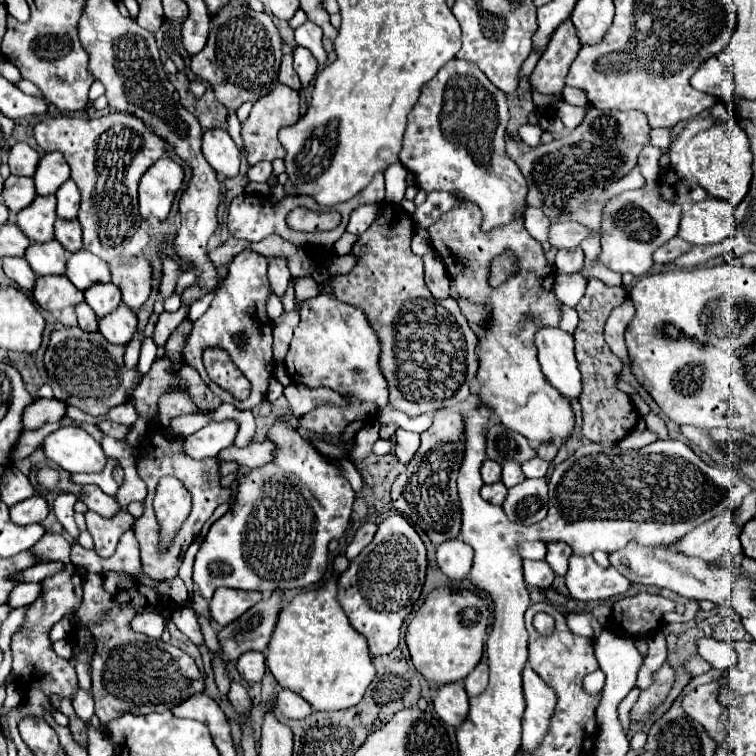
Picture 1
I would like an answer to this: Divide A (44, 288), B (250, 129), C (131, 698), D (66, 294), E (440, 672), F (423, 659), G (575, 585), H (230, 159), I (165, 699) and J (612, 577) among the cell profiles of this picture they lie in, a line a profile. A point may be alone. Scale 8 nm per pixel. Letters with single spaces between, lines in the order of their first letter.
A D
B
C I
E F
G J
H

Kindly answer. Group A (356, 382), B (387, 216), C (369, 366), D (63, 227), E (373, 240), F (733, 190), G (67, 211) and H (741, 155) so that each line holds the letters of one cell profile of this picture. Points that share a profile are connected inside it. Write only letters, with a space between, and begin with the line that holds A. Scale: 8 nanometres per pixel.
A C
B E
D
F H
G

